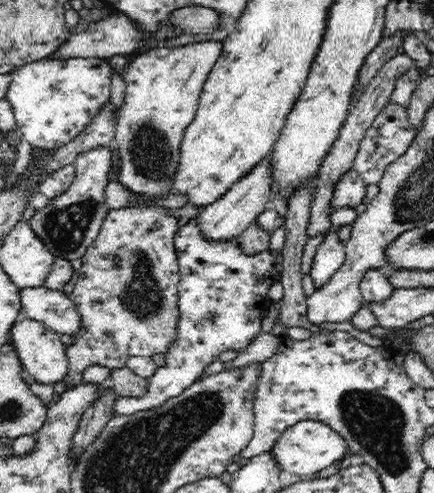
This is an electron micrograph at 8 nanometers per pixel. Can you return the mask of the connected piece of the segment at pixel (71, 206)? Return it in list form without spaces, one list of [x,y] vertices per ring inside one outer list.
[[[110,146],[87,150],[84,154],[79,154],[73,165],[77,174],[67,192],[59,194],[57,198],[51,198],[45,208],[35,212],[27,221],[49,252],[53,253],[55,259],[62,258],[72,262],[77,258],[82,258],[97,238],[101,222],[109,213],[109,208],[105,204],[105,186],[109,182],[111,160]]]

